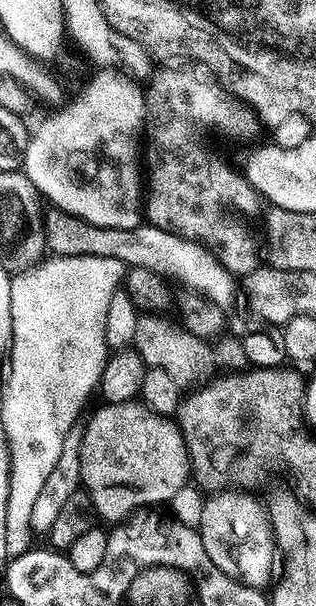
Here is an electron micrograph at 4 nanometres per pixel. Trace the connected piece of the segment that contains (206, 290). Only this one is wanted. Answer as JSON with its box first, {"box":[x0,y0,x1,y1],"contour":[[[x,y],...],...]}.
{"box":[43,207,238,309],"contour":[[[53,207],[43,214],[43,221],[46,248],[53,256],[79,257],[88,254],[100,258],[116,258],[123,266],[151,270],[169,280],[178,279],[183,288],[207,298],[223,309],[228,309],[233,303],[236,291],[238,295],[235,276],[220,264],[208,248],[203,243],[174,231],[149,223],[130,229],[100,228]]]}

